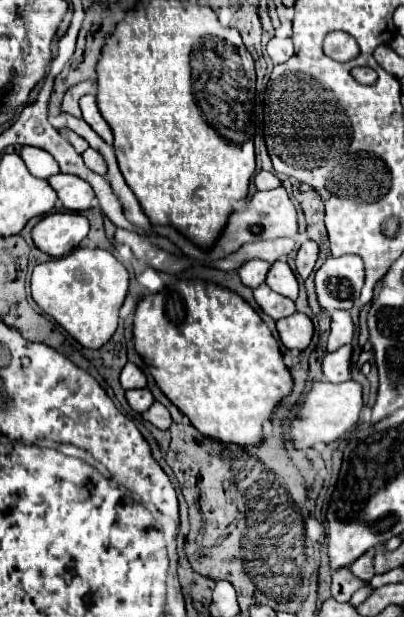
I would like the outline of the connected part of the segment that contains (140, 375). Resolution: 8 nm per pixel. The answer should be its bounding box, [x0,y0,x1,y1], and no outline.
[120,362,146,390]

